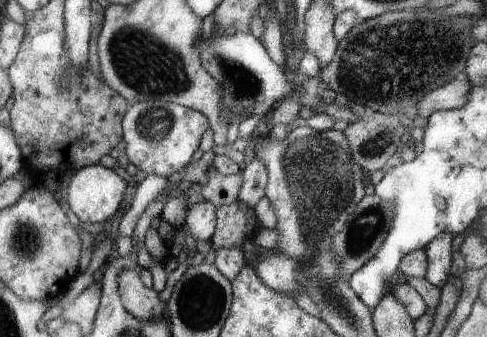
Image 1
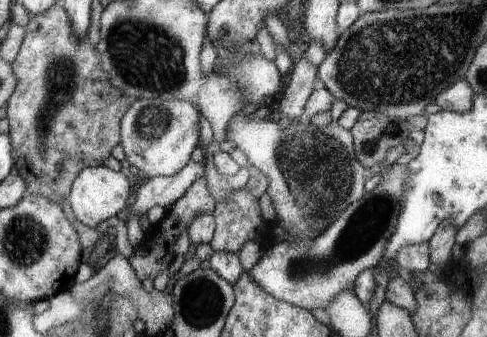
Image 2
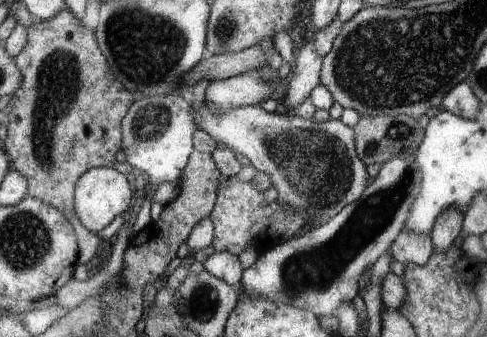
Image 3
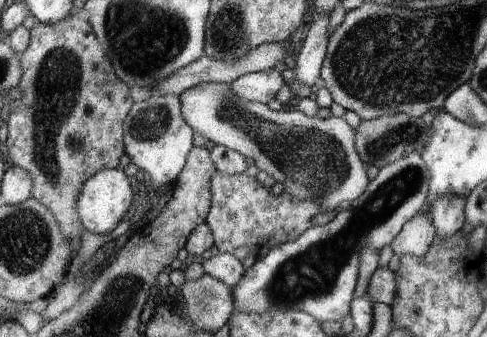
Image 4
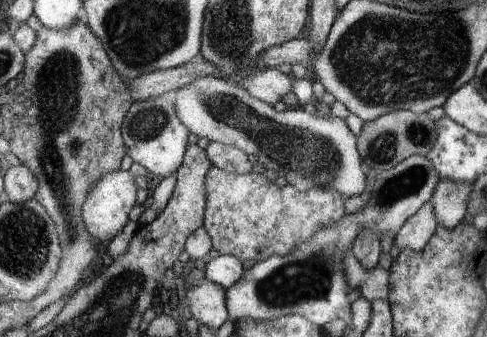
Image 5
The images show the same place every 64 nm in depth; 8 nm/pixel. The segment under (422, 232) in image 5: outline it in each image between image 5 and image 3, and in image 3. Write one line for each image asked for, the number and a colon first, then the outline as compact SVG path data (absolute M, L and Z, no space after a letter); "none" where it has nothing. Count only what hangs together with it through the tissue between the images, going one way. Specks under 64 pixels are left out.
3: M399 232L395 242L389 248L391 260L405 266L425 266L433 254L431 250L431 236L415 236L409 232Z
4: M415 214L411 220L407 220L401 228L401 232L393 238L391 250L399 256L415 256L425 258L431 242L435 240L435 228L431 224L429 214Z

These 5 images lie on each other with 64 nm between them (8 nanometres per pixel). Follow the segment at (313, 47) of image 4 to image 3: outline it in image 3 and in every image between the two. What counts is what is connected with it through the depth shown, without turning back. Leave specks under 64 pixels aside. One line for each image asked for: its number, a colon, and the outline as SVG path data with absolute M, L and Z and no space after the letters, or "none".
3: M311 40L301 48L301 52L297 54L291 66L289 78L283 82L285 94L283 94L283 100L279 102L279 110L283 114L293 116L293 110L311 94L315 86L321 84L321 74L319 74L321 64L323 64L323 58L319 58L313 52L313 40Z

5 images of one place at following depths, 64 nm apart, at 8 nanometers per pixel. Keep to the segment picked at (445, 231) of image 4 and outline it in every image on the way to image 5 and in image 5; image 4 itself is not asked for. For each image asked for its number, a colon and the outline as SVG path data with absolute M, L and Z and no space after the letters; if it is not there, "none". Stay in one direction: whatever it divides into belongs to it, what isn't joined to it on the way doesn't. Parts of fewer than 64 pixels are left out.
5: M441 180L435 184L431 204L435 222L447 230L453 230L457 224L463 222L467 212L471 186L469 184L455 184L451 180Z

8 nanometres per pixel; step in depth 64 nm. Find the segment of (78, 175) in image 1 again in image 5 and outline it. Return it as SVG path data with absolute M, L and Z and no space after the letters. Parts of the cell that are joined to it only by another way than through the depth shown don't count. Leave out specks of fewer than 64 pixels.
M115 170L111 174L103 176L93 186L91 194L87 196L87 202L83 204L83 218L85 218L87 228L91 230L93 238L97 242L111 242L117 234L121 234L125 224L129 222L129 212L131 212L133 202L135 202L135 186L133 186L129 172Z

